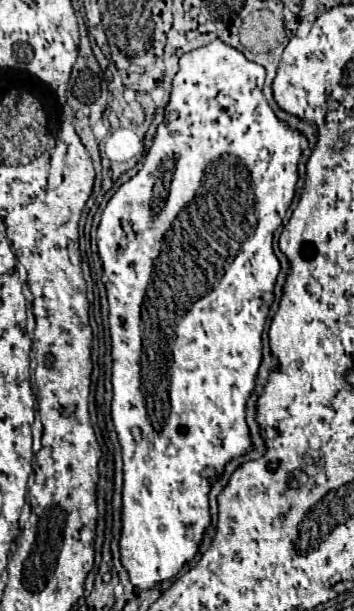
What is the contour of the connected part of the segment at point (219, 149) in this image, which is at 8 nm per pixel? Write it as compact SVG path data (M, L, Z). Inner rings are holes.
M214 40L206 46L190 50L180 58L180 70L172 80L172 94L164 112L164 122L158 124L154 144L146 154L142 170L122 184L106 204L100 226L96 232L98 254L104 264L106 294L110 304L110 336L112 336L112 420L122 446L124 462L124 488L122 488L122 536L120 536L120 562L126 568L130 582L140 590L150 590L166 578L174 578L186 562L194 558L198 546L210 526L208 494L212 482L216 482L228 460L244 456L252 448L250 430L246 424L246 402L254 392L256 374L262 364L262 330L268 310L274 302L274 284L280 272L280 262L272 250L272 238L282 224L284 214L294 198L298 182L298 162L302 150L308 146L308 138L278 120L268 106L262 86L266 70L250 62L240 50L228 46L222 40ZM178 218L178 230L172 230L172 222Z

